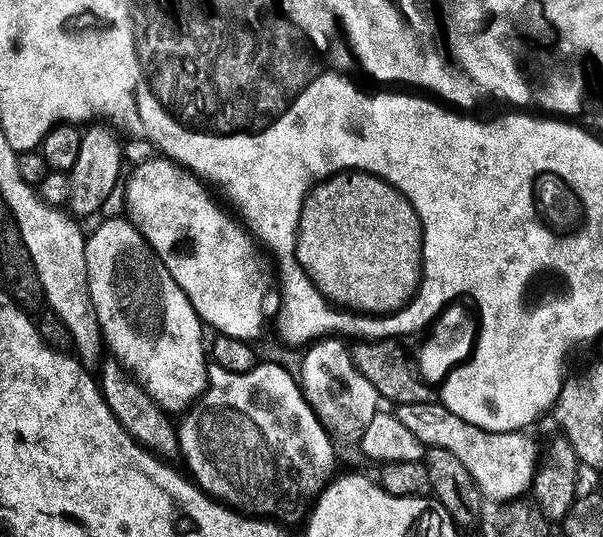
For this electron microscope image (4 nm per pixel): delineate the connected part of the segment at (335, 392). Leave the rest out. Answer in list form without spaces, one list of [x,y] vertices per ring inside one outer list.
[[[333,331],[320,332],[300,347],[297,354],[303,363],[303,380],[312,398],[319,403],[328,426],[347,436],[369,430],[369,422],[373,422],[373,418],[381,411],[381,397],[355,360],[353,340]]]

